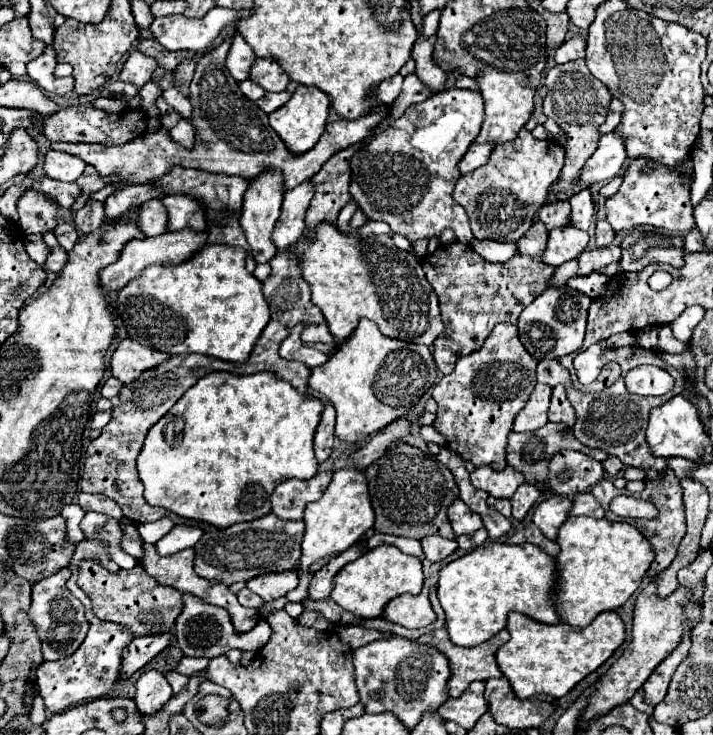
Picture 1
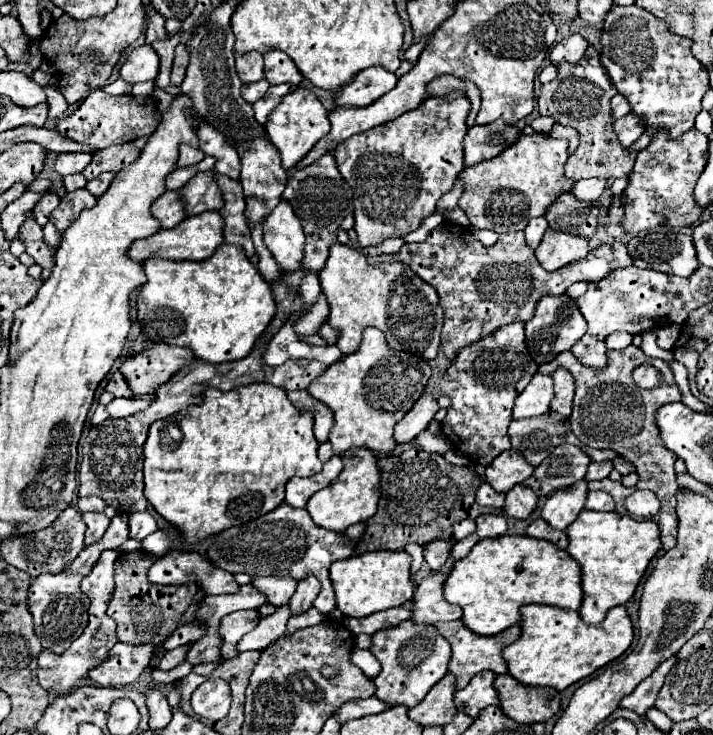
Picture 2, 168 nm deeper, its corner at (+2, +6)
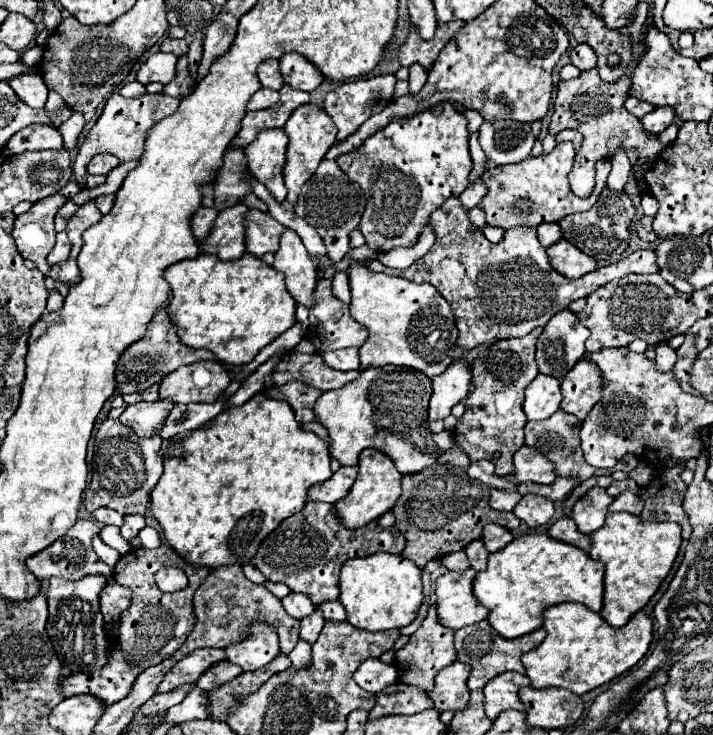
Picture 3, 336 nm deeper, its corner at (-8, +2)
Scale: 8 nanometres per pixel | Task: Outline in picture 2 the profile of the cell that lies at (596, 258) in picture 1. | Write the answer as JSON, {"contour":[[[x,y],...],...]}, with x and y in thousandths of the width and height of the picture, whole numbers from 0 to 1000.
{"contour":[[[621,301],[610,314],[604,314],[599,328],[571,331],[554,347],[518,350],[518,358],[532,361],[548,352],[571,358],[579,371],[610,390],[616,415],[624,426],[619,475],[633,491],[641,486],[644,475],[689,456],[703,442],[717,437],[742,437],[759,401],[787,401],[806,382],[843,382],[860,366],[885,361],[877,333],[860,328],[835,336],[820,352],[809,352],[781,369],[764,369],[753,358],[750,341],[736,331],[734,317],[700,320],[691,336],[677,336],[658,312],[633,301]]]}

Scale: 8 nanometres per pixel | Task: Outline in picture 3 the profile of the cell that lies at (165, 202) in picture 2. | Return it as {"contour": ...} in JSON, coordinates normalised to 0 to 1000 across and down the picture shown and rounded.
{"contour":[[[282,282],[271,298],[268,298],[268,312],[271,312],[271,320],[276,322],[276,328],[285,328],[293,317],[296,317],[296,309],[302,303],[302,295],[304,295],[304,284],[290,284],[290,282]]]}

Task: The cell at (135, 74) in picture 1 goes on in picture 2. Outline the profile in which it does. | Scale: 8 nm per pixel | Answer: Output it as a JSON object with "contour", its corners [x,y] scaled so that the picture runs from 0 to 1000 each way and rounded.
{"contour":[[[198,61],[184,69],[175,88],[170,91],[170,107],[178,113],[215,110],[223,97],[223,78],[212,61]]]}

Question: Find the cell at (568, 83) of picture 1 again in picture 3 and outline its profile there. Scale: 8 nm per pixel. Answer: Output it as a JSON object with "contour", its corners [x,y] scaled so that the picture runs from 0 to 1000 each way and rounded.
{"contour":[[[837,94],[818,97],[809,107],[784,113],[770,181],[781,184],[790,176],[809,176],[812,181],[818,181],[815,205],[806,211],[806,222],[798,235],[801,257],[812,268],[829,265],[835,254],[835,222],[840,216],[857,216],[863,205],[877,205],[891,200],[896,205],[896,219],[905,224],[910,214],[921,214],[924,205],[930,205],[933,200],[921,184],[905,178],[902,167],[874,146],[877,135],[882,132],[882,121],[885,121],[885,105],[877,102],[865,113],[849,113],[840,105]]]}

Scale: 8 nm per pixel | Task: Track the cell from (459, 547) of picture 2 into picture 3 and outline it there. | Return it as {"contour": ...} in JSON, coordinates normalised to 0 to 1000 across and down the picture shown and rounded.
{"contour":[[[661,771],[649,780],[627,777],[613,788],[613,831],[616,848],[641,859],[683,842],[686,831],[663,812],[663,790],[669,777]]]}

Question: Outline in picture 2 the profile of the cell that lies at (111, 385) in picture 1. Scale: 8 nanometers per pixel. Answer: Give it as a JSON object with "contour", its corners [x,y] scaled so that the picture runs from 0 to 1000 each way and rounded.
{"contour":[[[158,507],[156,510],[156,516],[150,518],[147,532],[153,532],[161,540],[181,540],[184,537],[184,532],[181,532],[181,527],[178,527],[178,521],[175,521],[175,516],[173,516],[170,507]]]}

